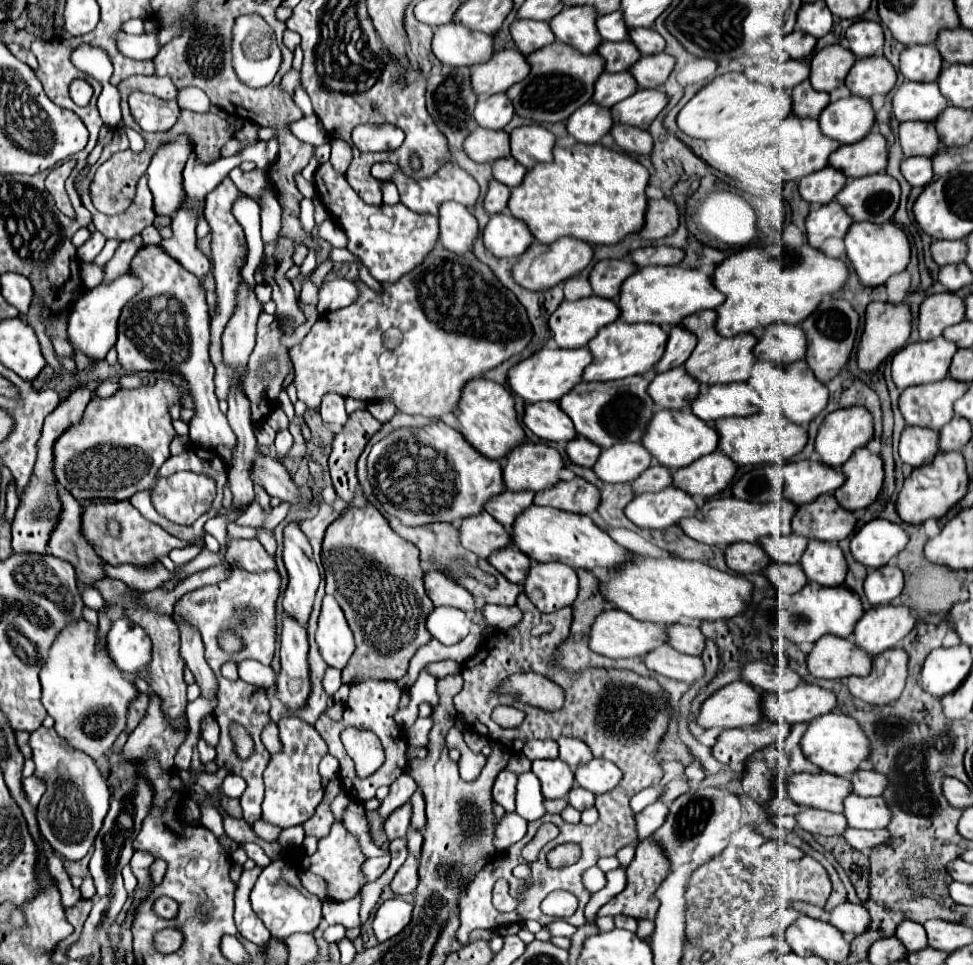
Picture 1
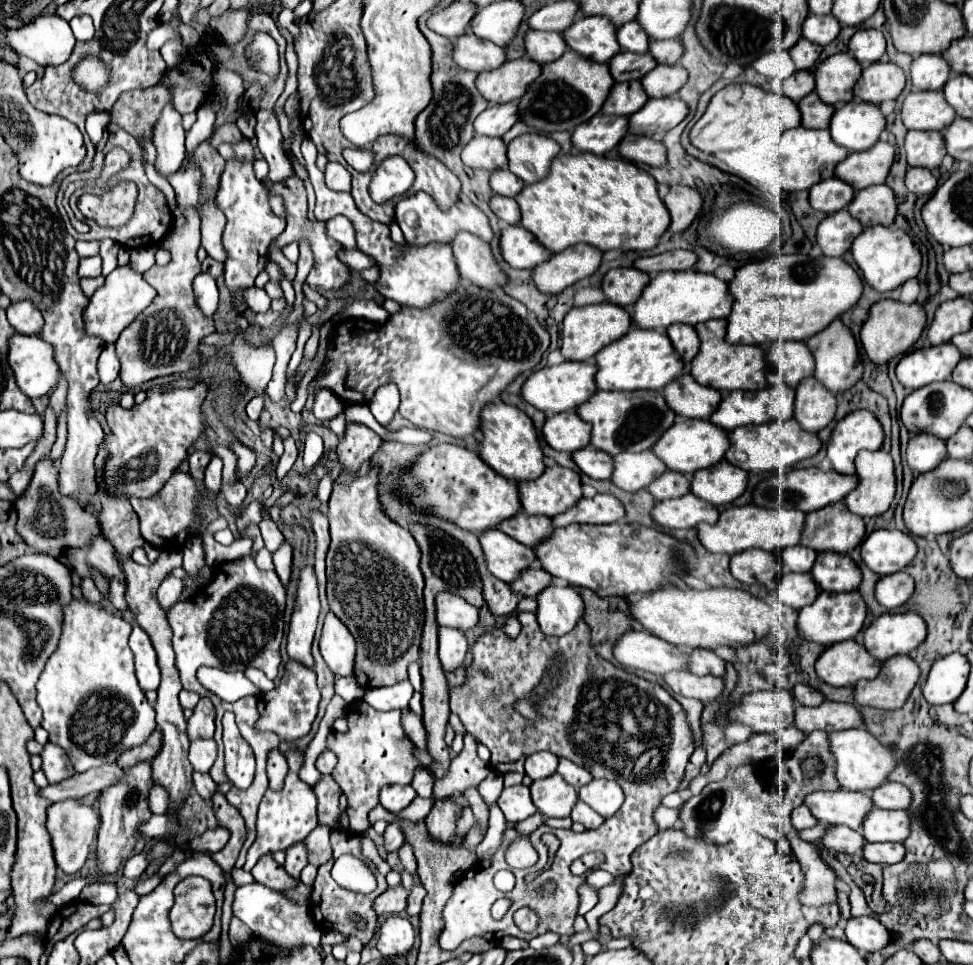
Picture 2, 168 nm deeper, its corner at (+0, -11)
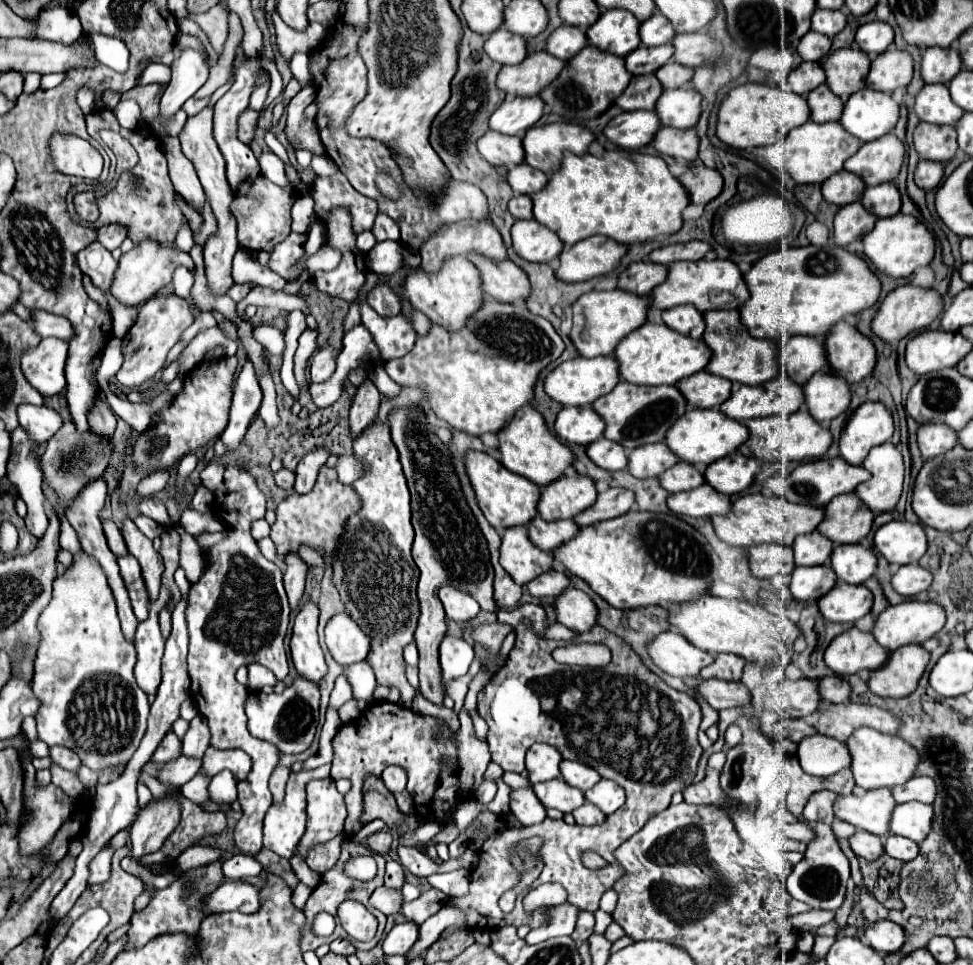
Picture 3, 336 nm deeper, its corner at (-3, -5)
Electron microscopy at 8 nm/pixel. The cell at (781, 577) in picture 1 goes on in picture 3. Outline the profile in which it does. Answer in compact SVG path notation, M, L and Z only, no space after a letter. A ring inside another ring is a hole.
M829 564L821 566L799 566L791 574L791 594L795 600L817 600L819 596L827 594L835 582L837 576L833 574Z

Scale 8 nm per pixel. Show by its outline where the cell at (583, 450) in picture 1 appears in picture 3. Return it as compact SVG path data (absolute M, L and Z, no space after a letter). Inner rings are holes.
M599 438L587 446L587 456L603 470L617 472L627 466L627 456L623 446L617 442L609 442L607 438Z

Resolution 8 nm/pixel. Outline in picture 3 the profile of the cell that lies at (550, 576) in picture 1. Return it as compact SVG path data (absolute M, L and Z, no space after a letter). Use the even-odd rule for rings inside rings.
M573 586L563 590L555 598L553 610L555 610L557 622L567 626L573 632L587 632L597 620L597 608L593 600L585 592Z

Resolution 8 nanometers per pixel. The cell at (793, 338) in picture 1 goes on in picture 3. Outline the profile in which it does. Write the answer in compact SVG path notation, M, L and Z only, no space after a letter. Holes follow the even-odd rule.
M793 336L785 344L781 364L793 382L805 384L815 372L823 370L827 364L823 344L819 344L817 338Z

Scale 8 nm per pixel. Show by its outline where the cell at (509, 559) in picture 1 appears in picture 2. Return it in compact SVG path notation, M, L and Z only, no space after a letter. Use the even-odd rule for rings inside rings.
M528 568L510 586L514 586L514 590L518 594L522 594L522 596L536 598L550 584L552 584L552 576L548 572L544 572L542 568L538 568L538 570L536 568Z

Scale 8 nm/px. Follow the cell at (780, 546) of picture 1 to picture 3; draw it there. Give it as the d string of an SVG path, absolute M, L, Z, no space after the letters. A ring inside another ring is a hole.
M819 532L797 536L793 542L795 552L795 564L797 566L819 566L829 560L829 554L833 550L833 542L829 538L821 536Z

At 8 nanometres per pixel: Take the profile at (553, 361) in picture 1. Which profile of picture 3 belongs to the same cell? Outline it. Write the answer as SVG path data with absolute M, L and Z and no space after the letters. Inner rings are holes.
M597 356L597 358L573 358L567 362L561 362L553 372L545 378L545 392L549 398L563 406L591 406L599 396L609 394L615 384L619 382L619 370L617 360L613 356Z

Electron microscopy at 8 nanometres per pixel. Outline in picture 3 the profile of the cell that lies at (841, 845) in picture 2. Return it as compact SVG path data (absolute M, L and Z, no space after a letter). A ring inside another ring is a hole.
M857 830L849 838L849 846L857 856L863 856L867 860L877 860L883 854L883 842L879 836L869 834L865 830Z

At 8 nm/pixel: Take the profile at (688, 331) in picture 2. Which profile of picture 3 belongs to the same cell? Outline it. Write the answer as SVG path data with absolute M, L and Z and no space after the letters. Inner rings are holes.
M677 306L673 310L665 310L663 312L663 322L677 330L683 336L689 336L693 340L701 340L703 330L705 330L705 322L703 322L703 314L697 312L693 306Z

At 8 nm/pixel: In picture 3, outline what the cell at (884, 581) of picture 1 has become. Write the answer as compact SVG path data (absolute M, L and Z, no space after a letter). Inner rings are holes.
M907 564L907 566L901 566L893 574L891 586L901 596L915 596L915 594L927 590L931 580L933 580L933 576L927 570L923 570L917 564Z

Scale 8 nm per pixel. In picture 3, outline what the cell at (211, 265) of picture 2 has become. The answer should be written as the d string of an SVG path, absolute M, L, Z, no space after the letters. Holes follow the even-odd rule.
M244 283L244 284L234 284L228 291L227 294L232 300L234 300L236 303L240 302L242 299L247 296L247 294L251 290L250 283Z

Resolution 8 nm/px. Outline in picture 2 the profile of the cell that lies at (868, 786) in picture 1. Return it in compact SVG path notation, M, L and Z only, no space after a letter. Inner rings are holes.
M886 782L882 784L882 788L872 790L872 800L876 808L908 808L912 802L912 792L900 782Z

